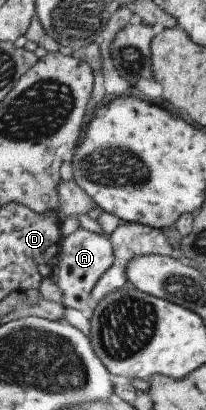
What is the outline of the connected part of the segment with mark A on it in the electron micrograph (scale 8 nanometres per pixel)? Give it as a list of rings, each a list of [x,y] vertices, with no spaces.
[[[77,227],[73,233],[62,239],[59,257],[59,262],[54,263],[53,279],[63,297],[61,305],[64,308],[83,310],[95,282],[113,263],[114,255],[109,236]]]

